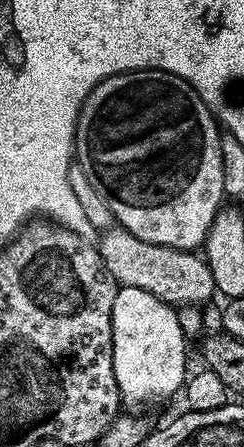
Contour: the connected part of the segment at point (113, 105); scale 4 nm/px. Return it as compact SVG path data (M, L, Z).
M153 68L134 70L133 72L114 74L102 82L98 82L94 86L94 90L90 90L90 94L80 111L80 117L76 120L74 160L80 165L81 170L86 174L86 178L90 178L90 186L94 186L94 190L98 190L98 194L102 194L102 198L106 198L106 206L110 206L115 223L119 227L126 229L138 238L142 238L142 242L154 242L158 246L196 250L203 245L217 212L226 200L222 182L221 137L222 132L218 127L216 117L202 102L200 95L185 80L169 72L154 70Z

